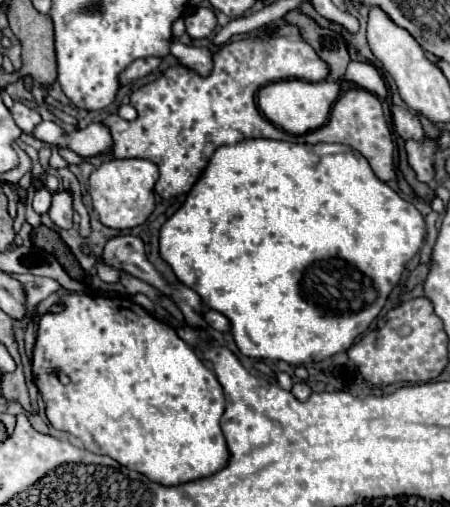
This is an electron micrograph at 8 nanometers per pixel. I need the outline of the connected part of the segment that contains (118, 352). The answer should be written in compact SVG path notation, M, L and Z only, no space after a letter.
M68 294L62 313L44 315L38 323L32 371L52 427L72 433L88 451L108 455L120 465L150 477L150 481L180 485L208 477L228 461L226 439L220 429L224 393L216 375L172 327L160 323L136 303L134 311L129 298Z

